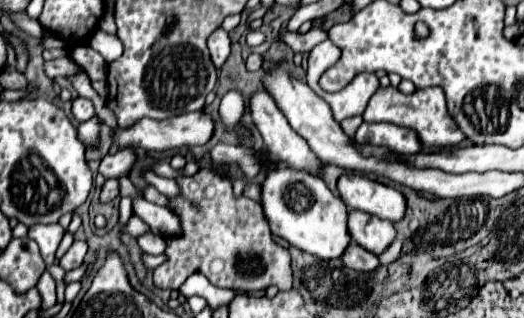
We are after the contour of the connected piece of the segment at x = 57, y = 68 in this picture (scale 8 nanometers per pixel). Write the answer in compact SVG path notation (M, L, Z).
M58 57L58 59L52 59L52 61L46 61L44 63L44 71L48 77L56 79L56 77L66 77L66 75L76 75L78 67L72 63L70 57Z

